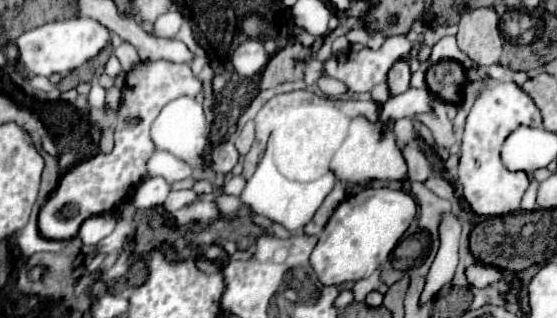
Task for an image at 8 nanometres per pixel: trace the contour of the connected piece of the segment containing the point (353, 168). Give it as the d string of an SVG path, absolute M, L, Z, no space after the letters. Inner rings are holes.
M356 116L340 150L330 162L330 170L344 184L364 184L372 180L408 180L408 164L394 134L394 126L384 128L384 122L370 122L366 116Z

